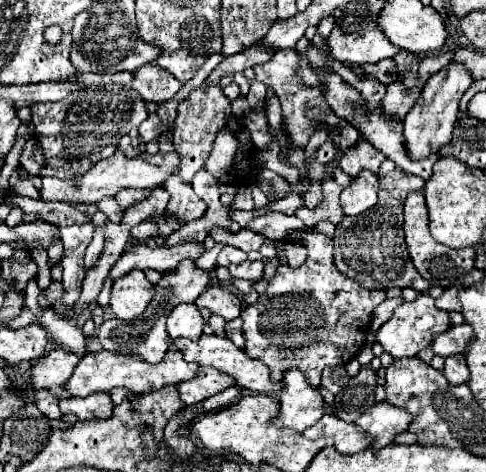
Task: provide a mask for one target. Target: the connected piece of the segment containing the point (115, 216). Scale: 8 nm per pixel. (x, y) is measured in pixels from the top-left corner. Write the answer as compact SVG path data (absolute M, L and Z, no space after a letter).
M104 198L104 200L100 200L96 206L98 206L100 212L104 212L104 214L110 218L110 222L120 220L120 212L124 212L124 210L116 204L114 198Z

